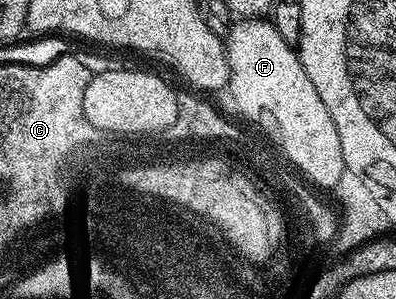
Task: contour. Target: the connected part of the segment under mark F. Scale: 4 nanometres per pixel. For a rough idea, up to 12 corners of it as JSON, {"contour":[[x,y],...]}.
{"contour":[[265,17],[223,42],[227,91],[266,111],[310,184],[346,178],[339,129],[294,44]]}

